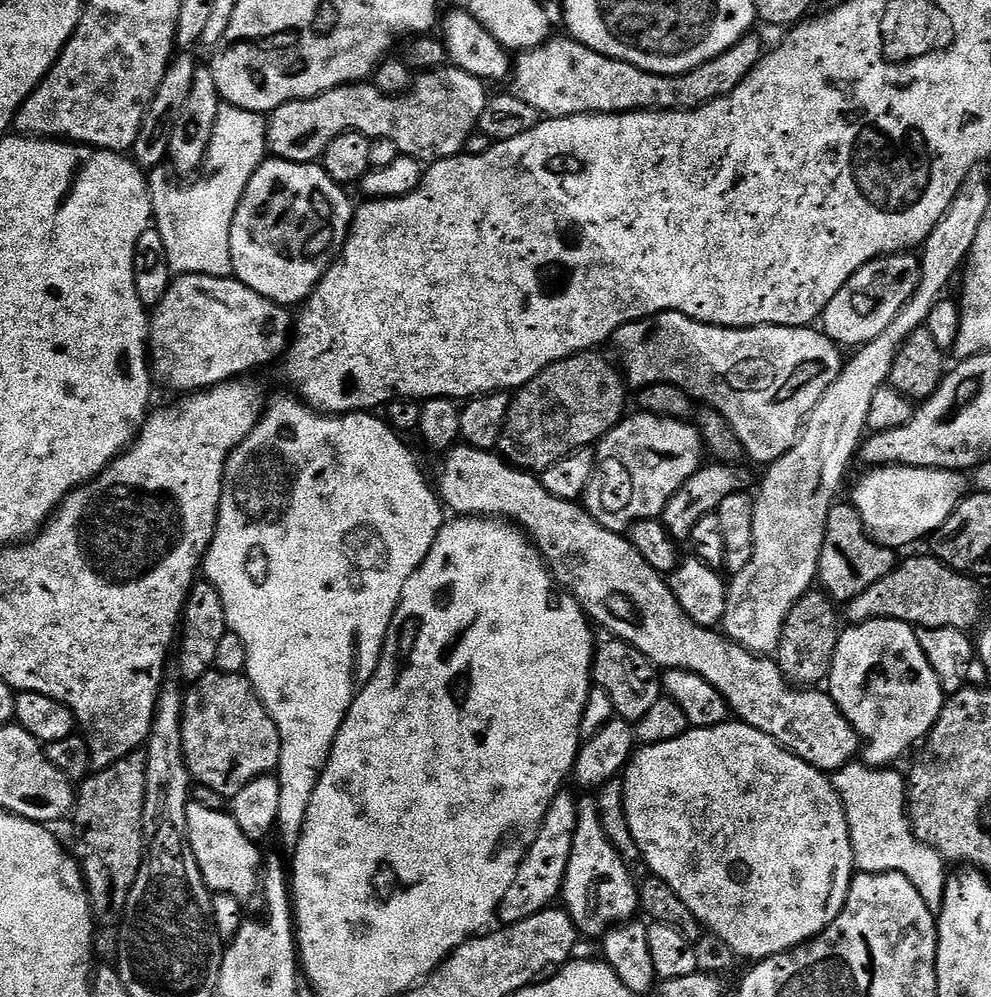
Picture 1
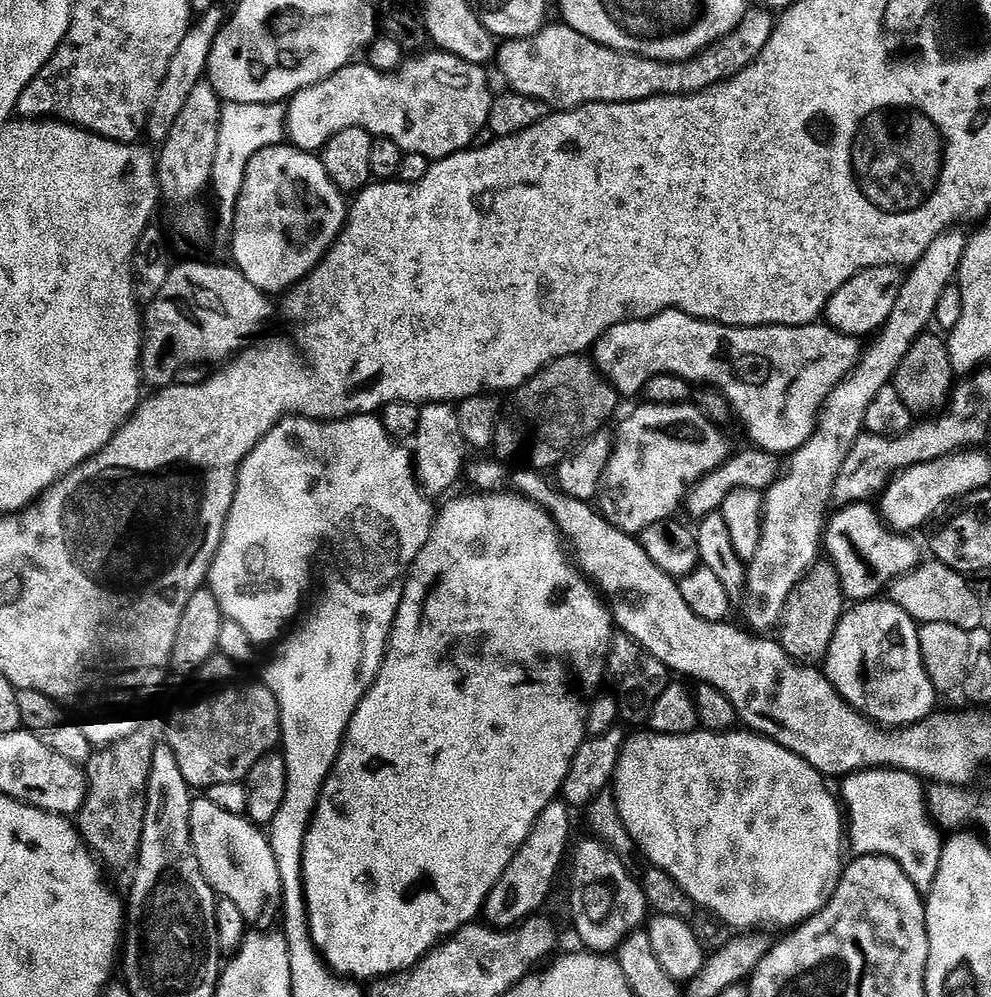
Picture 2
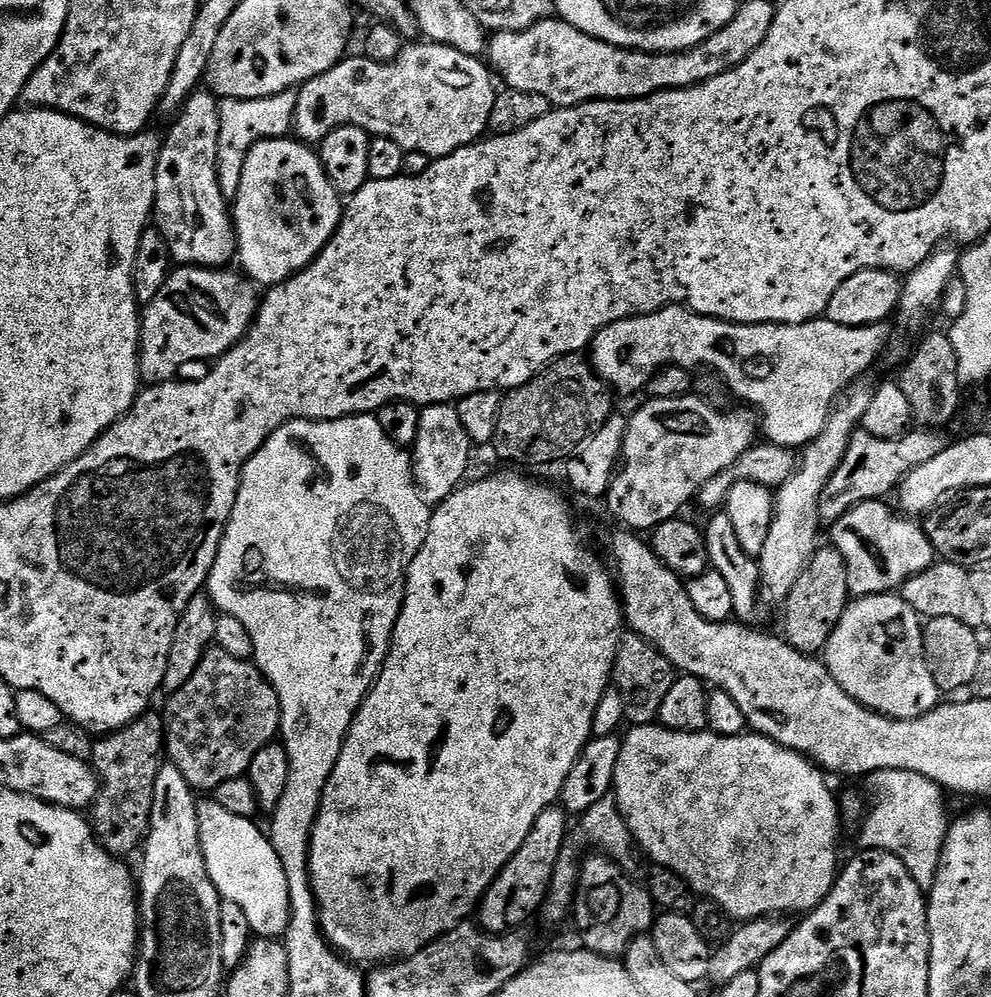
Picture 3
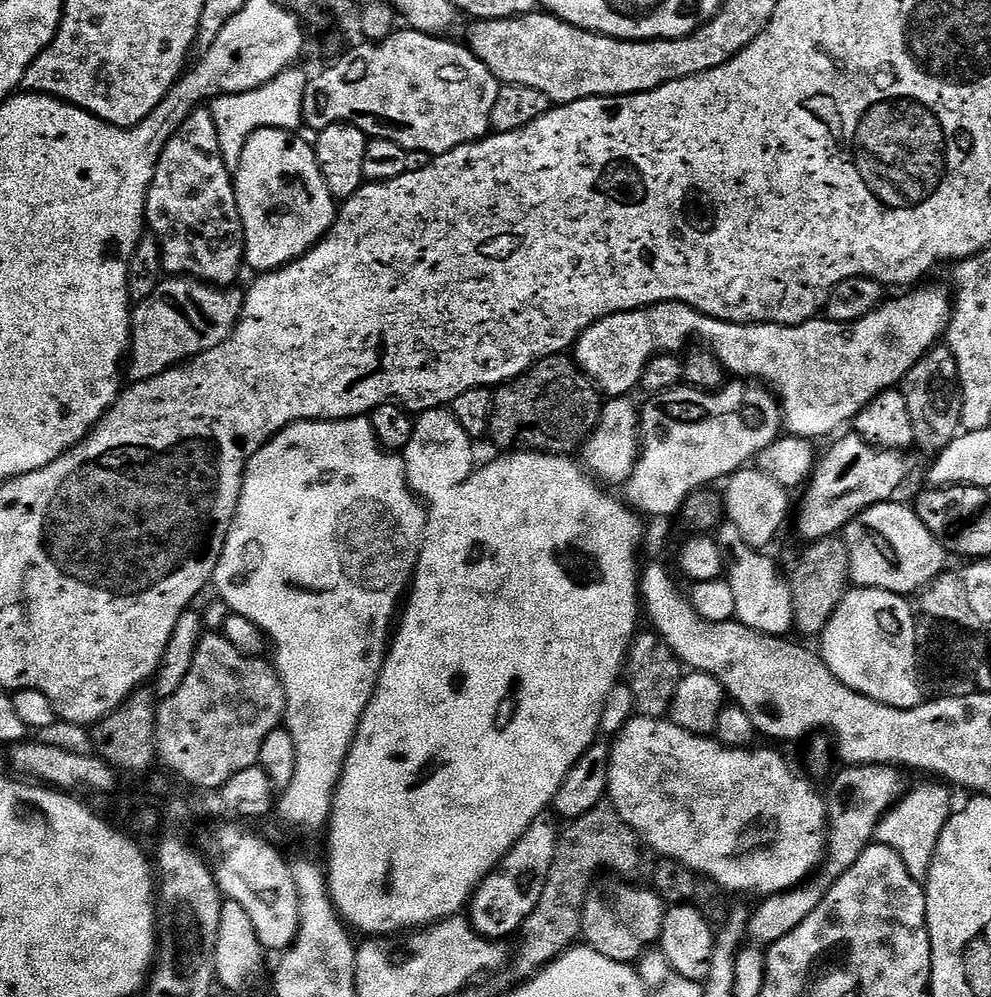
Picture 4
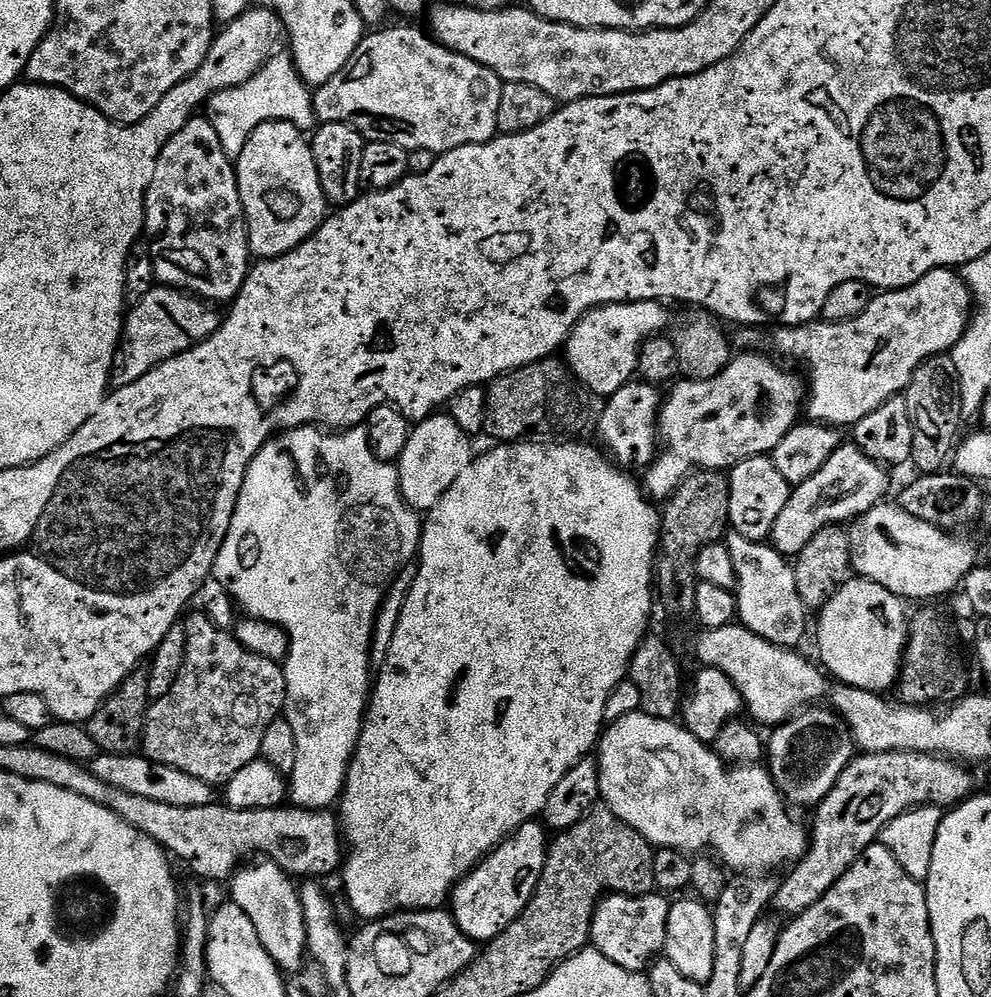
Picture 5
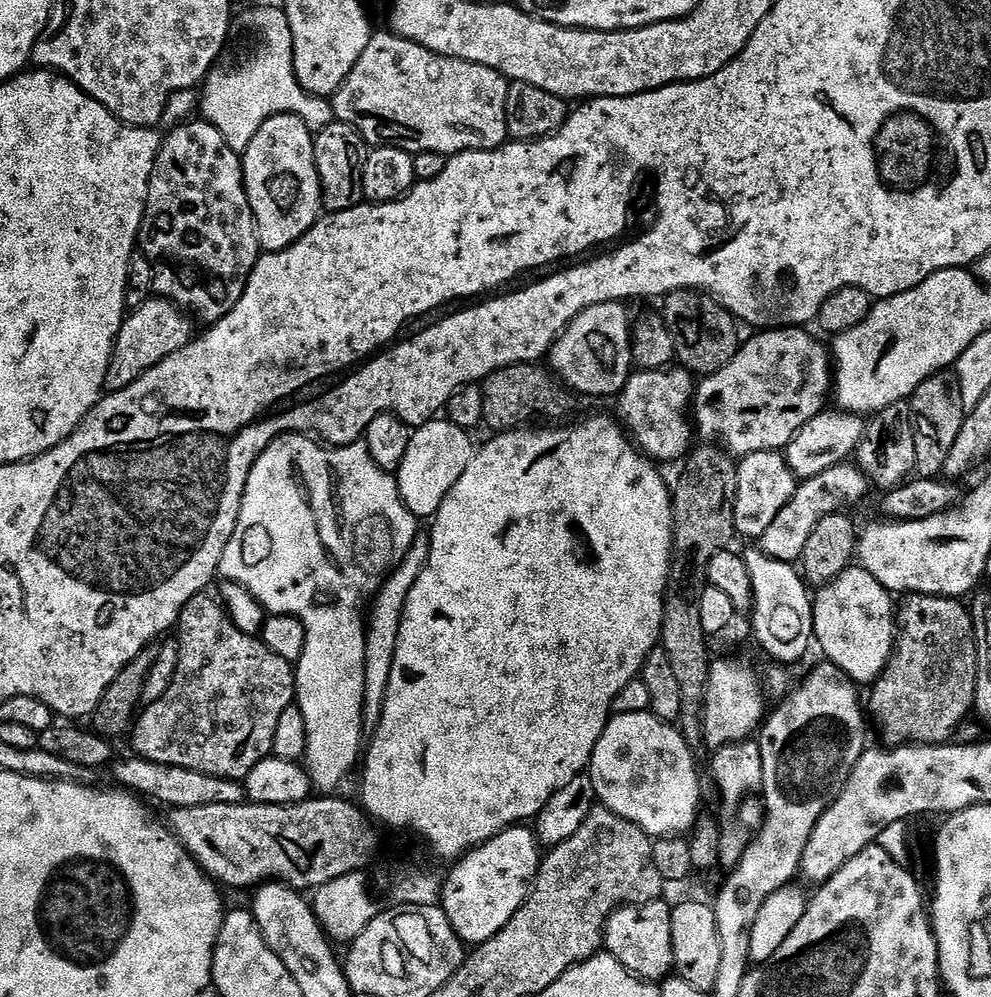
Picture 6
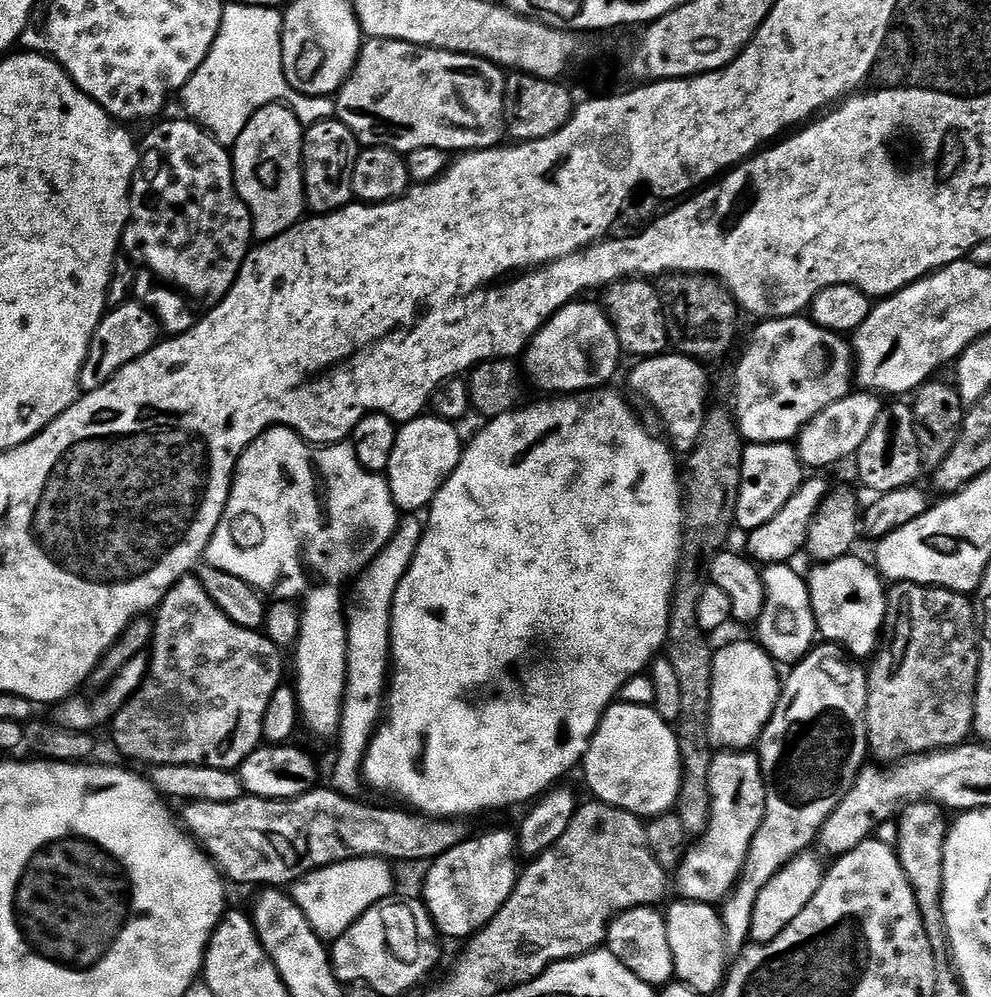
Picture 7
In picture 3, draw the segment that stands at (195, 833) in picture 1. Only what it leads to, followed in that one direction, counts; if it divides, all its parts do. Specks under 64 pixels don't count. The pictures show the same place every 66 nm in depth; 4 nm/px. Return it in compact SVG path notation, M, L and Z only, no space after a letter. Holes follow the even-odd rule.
M204 798L196 805L198 834L202 858L210 874L210 882L220 892L221 900L242 906L249 929L260 938L280 938L288 931L290 898L286 870L274 850L271 839L255 823L255 819L222 810L214 798Z

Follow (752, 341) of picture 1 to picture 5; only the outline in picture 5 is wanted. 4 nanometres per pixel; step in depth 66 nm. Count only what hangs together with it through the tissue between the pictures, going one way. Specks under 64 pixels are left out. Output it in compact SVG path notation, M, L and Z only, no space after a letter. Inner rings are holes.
M935 268L930 274L918 278L918 282L914 282L909 288L893 288L873 295L870 306L866 306L866 310L862 310L862 314L858 314L858 318L853 320L838 322L837 324L813 322L799 326L777 327L773 331L776 333L772 336L772 344L782 355L789 356L792 360L801 360L808 367L808 376L806 375L808 383L806 388L806 412L807 415L808 412L812 415L809 417L813 421L833 426L845 426L844 424L855 426L862 418L866 418L866 414L878 410L878 406L882 406L882 402L886 402L892 396L901 395L904 389L908 387L908 383L911 382L912 374L918 370L918 366L923 360L928 360L931 356L942 356L951 353L953 346L957 344L962 338L962 334L968 329L968 321L973 311L972 293L968 291L968 287L964 284L964 279L961 278L959 271L950 268ZM632 300L629 304L603 304L600 308L585 312L583 318L576 323L574 330L568 336L568 343L562 349L562 356L572 375L593 397L594 395L600 396L599 398L613 396L633 379L640 349L647 341L661 335L669 327L670 315L668 316L664 308L667 307L658 300Z

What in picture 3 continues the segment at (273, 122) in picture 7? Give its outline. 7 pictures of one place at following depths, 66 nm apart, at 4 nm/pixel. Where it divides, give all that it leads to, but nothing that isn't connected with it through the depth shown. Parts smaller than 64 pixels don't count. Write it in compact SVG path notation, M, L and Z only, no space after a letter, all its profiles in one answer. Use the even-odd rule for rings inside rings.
M277 138L260 140L246 154L246 166L242 166L242 178L238 182L230 215L236 229L239 267L243 275L257 285L285 284L295 272L304 271L332 240L336 227L340 225L342 197L329 182L319 155L308 148L311 147L307 143L296 138Z

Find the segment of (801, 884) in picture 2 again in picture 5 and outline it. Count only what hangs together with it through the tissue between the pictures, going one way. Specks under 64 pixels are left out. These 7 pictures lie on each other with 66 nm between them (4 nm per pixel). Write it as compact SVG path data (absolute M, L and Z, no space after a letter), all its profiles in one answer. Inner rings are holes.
M643 710L632 712L605 727L599 752L603 807L626 822L626 826L638 830L638 834L656 848L676 848L689 854L709 852L718 857L725 869L740 874L768 874L773 871L771 868L780 868L783 864L791 866L808 850L809 829L788 816L789 805L776 788L767 767L754 764L729 767L709 745L694 738L683 723L659 720L647 716Z

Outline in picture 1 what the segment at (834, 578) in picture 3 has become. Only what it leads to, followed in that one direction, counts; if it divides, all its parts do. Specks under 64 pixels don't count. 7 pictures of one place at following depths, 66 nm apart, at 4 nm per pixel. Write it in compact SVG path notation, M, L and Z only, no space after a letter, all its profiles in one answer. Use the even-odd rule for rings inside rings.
M809 590L802 599L790 610L786 622L782 626L780 647L778 649L778 663L784 671L785 680L796 686L816 686L827 681L828 672L832 669L834 650L838 646L838 638L842 631L842 620L836 617L837 605L831 596L820 590Z

